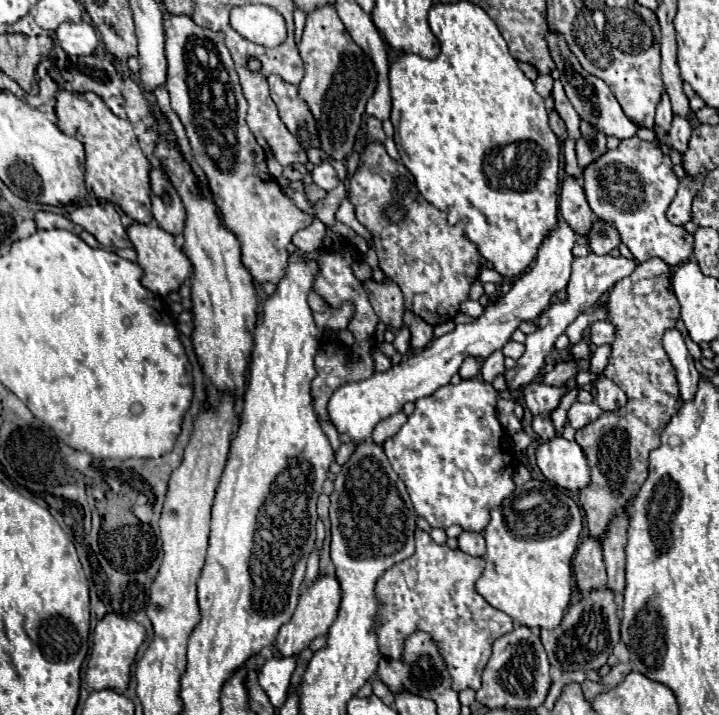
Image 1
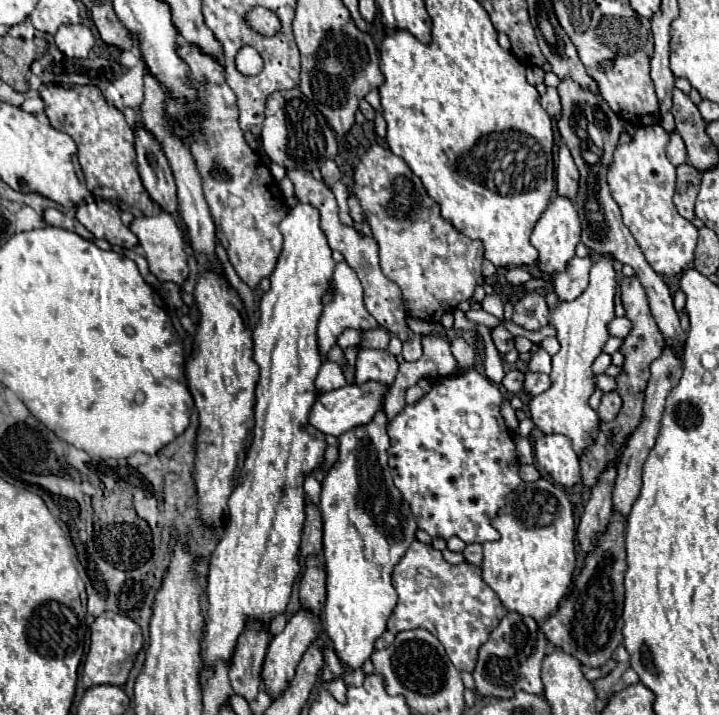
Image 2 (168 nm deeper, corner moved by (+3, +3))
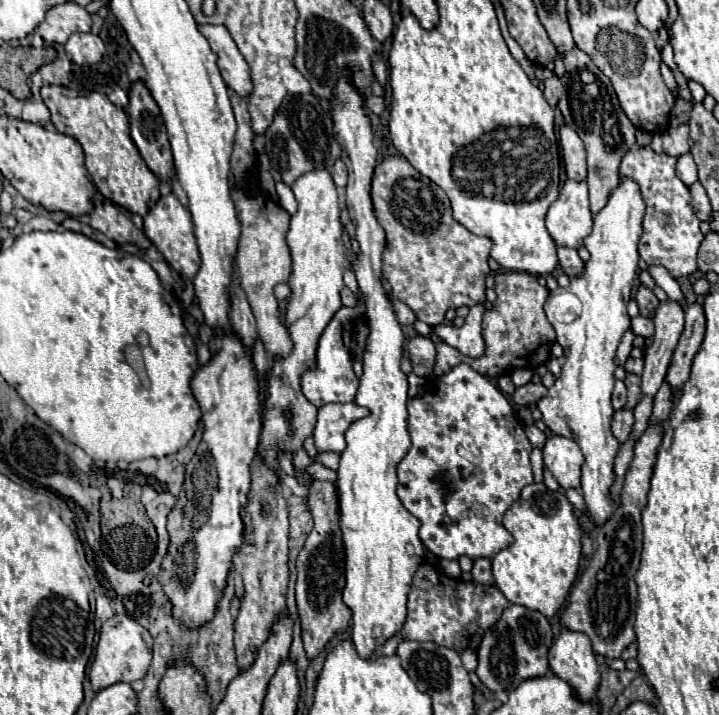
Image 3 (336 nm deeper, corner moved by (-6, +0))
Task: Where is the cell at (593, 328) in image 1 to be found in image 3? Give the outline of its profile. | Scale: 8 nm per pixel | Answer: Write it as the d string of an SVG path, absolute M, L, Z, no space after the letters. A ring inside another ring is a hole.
M638 315L638 317L632 319L632 327L630 329L632 329L634 335L640 335L640 337L652 337L654 335L654 323L652 323L652 319L642 317L642 315Z

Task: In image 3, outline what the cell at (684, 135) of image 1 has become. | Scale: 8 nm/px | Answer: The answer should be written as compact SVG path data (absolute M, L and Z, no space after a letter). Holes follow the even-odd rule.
M690 153L678 157L676 171L678 171L678 177L680 177L686 185L692 185L692 183L698 179L698 177L696 177L696 163L694 163L694 159L692 159Z

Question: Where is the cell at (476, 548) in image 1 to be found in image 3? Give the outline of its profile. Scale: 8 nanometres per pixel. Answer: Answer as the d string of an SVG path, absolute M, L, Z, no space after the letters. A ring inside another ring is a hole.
M480 557L474 561L474 567L472 567L472 577L474 581L482 583L482 585L492 585L492 565L490 565L490 559L488 557Z

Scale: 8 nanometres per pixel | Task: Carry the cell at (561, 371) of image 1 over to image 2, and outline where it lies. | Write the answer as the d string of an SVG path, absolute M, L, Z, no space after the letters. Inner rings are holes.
M527 372L525 382L523 382L523 390L525 390L529 396L537 396L537 394L545 392L549 386L551 386L551 382L549 382L549 376L547 376L547 374Z

